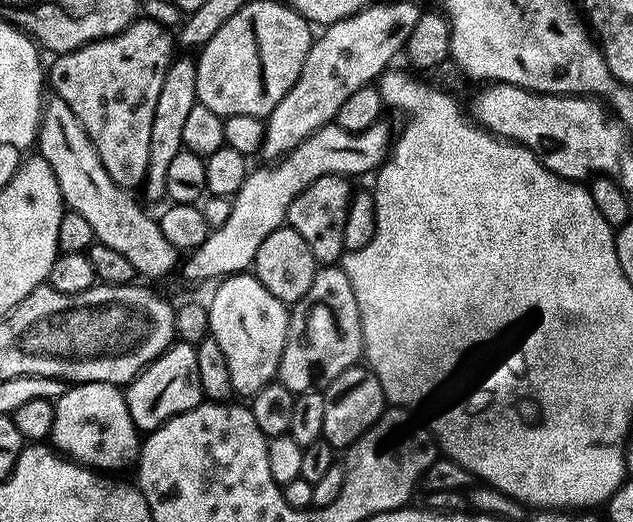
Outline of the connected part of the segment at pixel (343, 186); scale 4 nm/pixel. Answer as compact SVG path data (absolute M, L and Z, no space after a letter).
M323 176L318 178L318 182L310 182L310 186L306 186L306 190L302 190L302 194L294 198L294 202L290 202L287 227L302 234L317 265L335 265L345 255L342 233L346 231L346 214L354 195L354 188L348 184L351 183L347 176Z

